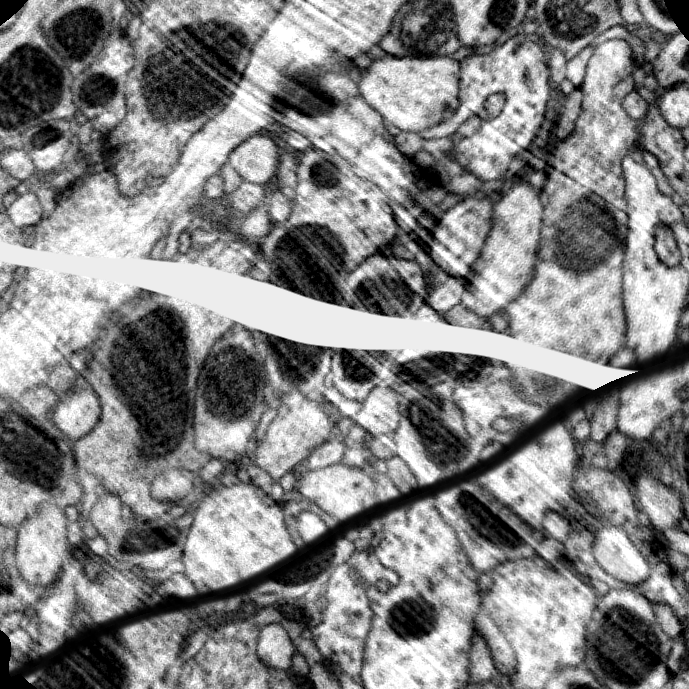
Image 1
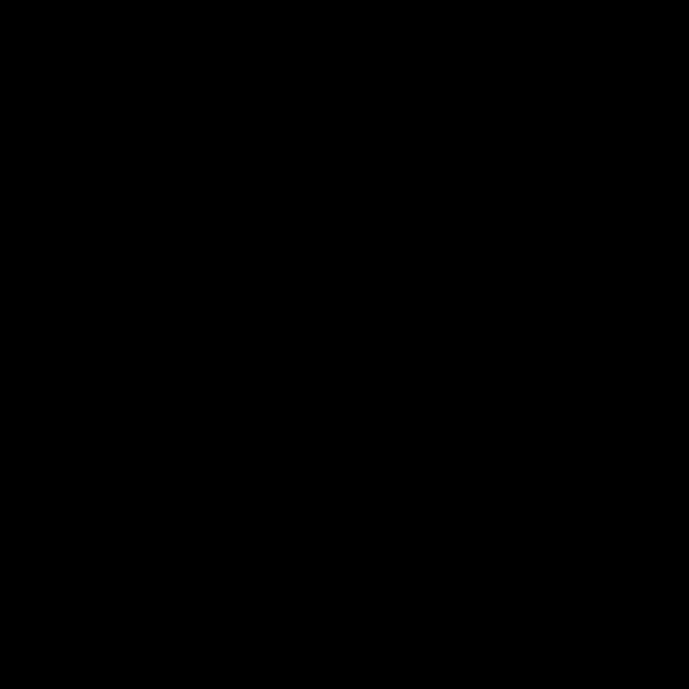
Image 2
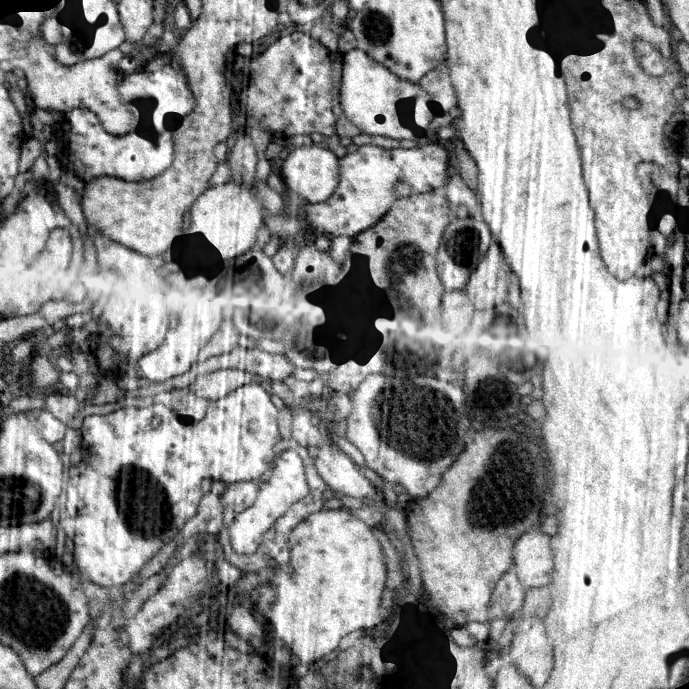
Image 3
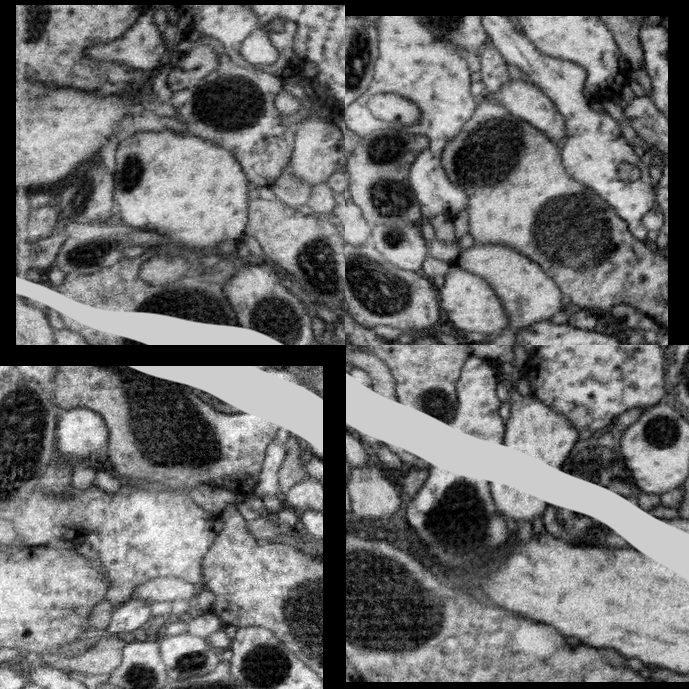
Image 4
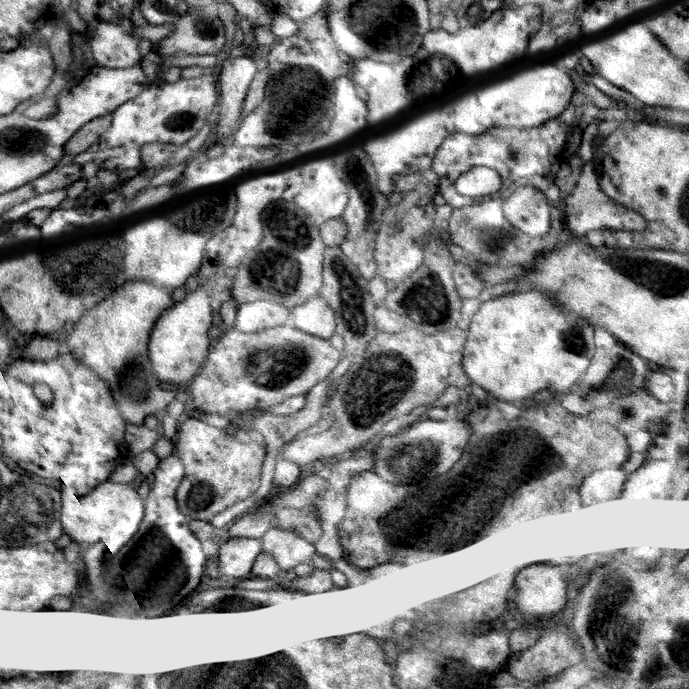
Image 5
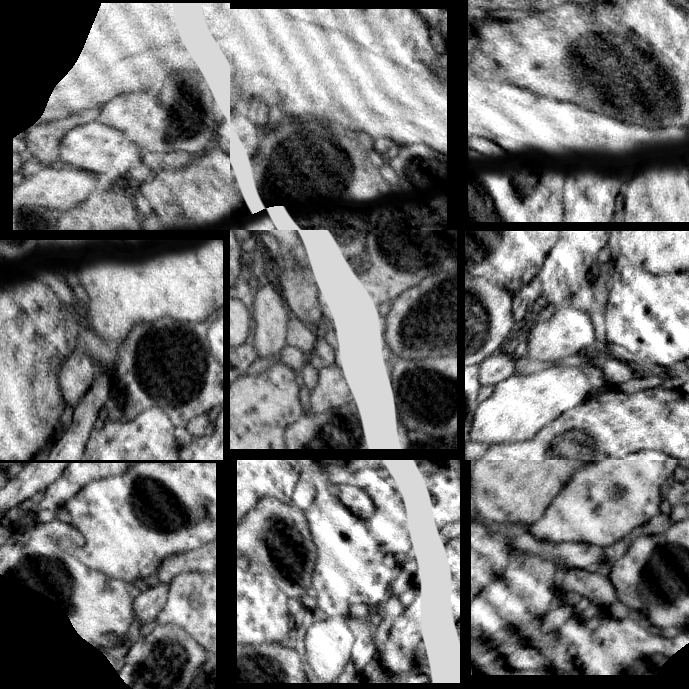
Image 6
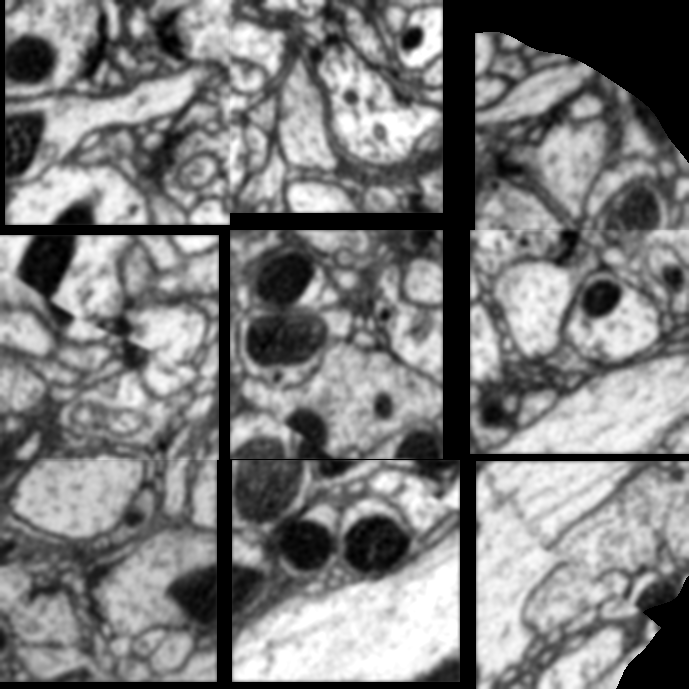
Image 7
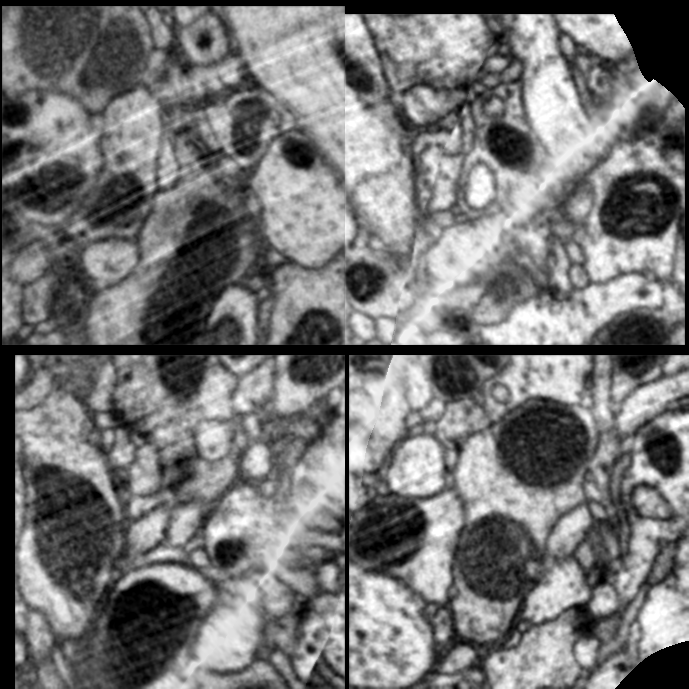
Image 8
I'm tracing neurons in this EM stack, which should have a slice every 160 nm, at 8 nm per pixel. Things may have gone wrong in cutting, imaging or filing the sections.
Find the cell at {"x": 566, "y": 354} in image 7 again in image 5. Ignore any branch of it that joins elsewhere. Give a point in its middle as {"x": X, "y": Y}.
{"x": 21, "y": 515}

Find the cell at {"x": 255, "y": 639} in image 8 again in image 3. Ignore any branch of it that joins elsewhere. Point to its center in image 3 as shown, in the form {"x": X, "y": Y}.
{"x": 372, "y": 95}

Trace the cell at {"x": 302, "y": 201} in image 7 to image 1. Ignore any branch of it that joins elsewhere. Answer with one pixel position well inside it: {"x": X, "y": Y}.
{"x": 501, "y": 273}

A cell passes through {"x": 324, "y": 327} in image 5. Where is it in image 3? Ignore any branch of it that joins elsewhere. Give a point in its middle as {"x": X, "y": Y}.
{"x": 217, "y": 382}

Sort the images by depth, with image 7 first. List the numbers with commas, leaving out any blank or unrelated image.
7, 3, 6, 1, 4, 5, 8

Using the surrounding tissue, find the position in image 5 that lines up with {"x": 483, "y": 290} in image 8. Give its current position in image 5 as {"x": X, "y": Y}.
{"x": 360, "y": 215}

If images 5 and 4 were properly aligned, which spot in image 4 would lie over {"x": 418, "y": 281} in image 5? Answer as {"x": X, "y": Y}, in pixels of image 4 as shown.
{"x": 299, "y": 160}

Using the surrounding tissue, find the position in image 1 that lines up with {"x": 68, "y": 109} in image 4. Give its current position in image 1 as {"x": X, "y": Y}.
{"x": 182, "y": 637}

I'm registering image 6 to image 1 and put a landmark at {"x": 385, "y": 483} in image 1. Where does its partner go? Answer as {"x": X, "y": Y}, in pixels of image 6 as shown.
{"x": 283, "y": 392}

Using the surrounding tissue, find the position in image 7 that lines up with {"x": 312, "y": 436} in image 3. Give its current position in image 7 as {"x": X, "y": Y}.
{"x": 209, "y": 414}

